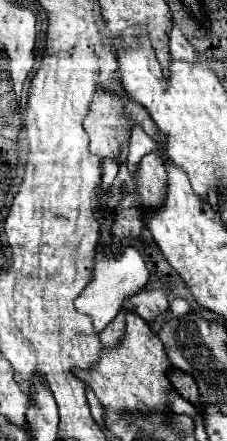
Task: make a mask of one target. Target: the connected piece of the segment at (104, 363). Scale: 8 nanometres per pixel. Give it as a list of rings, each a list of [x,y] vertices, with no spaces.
[[[129,311],[125,335],[119,345],[113,345],[113,349],[101,349],[101,357],[95,365],[91,365],[89,373],[77,373],[77,377],[95,391],[103,407],[113,411],[163,411],[167,409],[165,393],[171,387],[169,379],[165,377],[169,367],[171,363],[167,361],[161,339],[151,333],[147,321]]]

